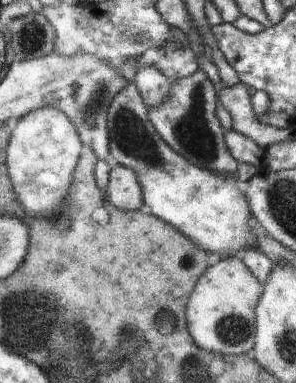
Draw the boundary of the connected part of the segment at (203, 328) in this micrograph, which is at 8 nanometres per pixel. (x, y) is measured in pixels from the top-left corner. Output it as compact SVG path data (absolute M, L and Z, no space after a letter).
M238 255L215 259L199 276L187 302L187 325L193 341L205 351L220 356L250 354L255 345L255 308L263 293L263 283Z

